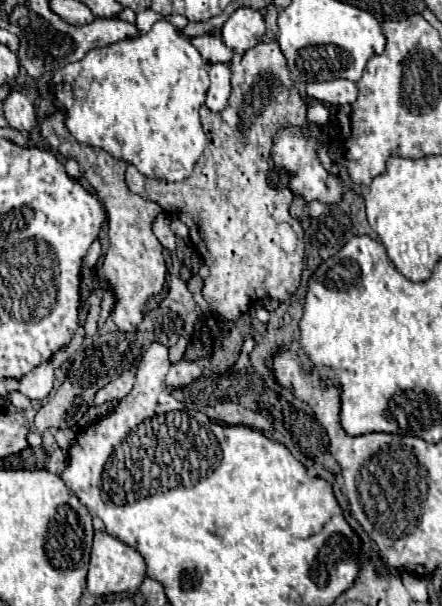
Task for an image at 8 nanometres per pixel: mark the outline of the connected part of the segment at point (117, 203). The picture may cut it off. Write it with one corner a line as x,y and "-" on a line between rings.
55,112
47,116
41,124
41,134
48,142
51,150
61,156
73,156
79,162
81,174
87,178
87,182
95,188
101,202
105,202
107,220
109,220
109,250
103,258
103,276
107,278
109,286
115,292
117,304
113,310
113,320
119,330
135,330
141,322
143,304
157,292
161,292
165,284
165,256
163,246
153,234
153,220
157,218
161,206
157,202
151,202
147,198
141,198
139,194
131,192
125,184
125,168
127,162
111,156
103,148
93,148
87,144
79,144
71,132
65,126
65,114

